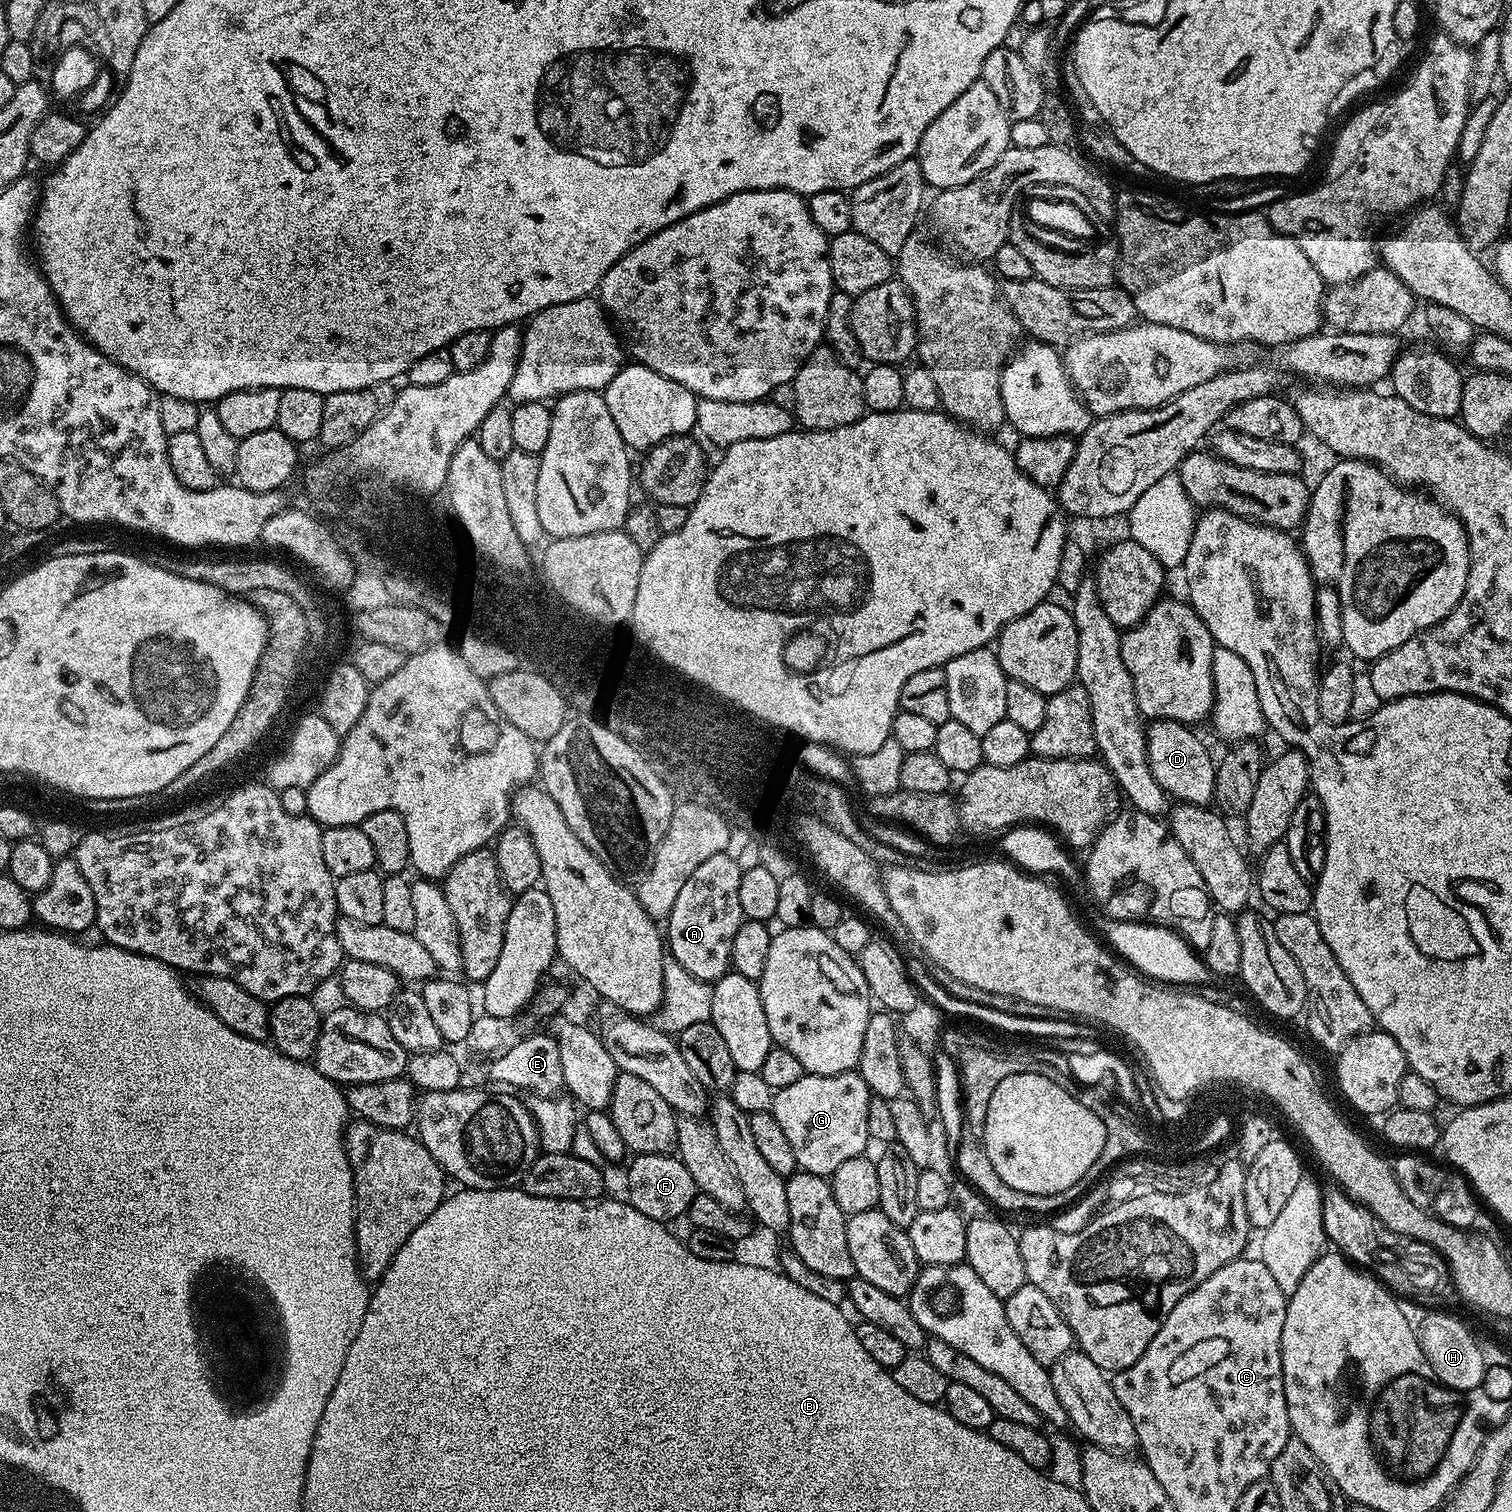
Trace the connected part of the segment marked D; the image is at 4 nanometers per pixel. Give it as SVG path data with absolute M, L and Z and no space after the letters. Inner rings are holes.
M1153 720L1147 725L1144 737L1150 770L1173 801L1182 804L1208 806L1213 803L1214 778L1217 761L1212 760L1208 748L1195 736L1193 729L1182 722L1173 720Z

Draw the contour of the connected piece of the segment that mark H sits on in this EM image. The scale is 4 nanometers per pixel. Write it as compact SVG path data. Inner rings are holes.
M1402 1298L1400 1312L1408 1316L1410 1330L1414 1332L1414 1340L1420 1344L1422 1352L1426 1354L1426 1366L1432 1368L1432 1378L1442 1378L1442 1384L1450 1386L1450 1380L1464 1380L1464 1386L1474 1384L1476 1390L1482 1390L1486 1386L1486 1374L1489 1371L1500 1369L1501 1365L1494 1362L1480 1349L1476 1336L1460 1320L1448 1316L1447 1311L1423 1308L1420 1304L1413 1304L1411 1300Z

